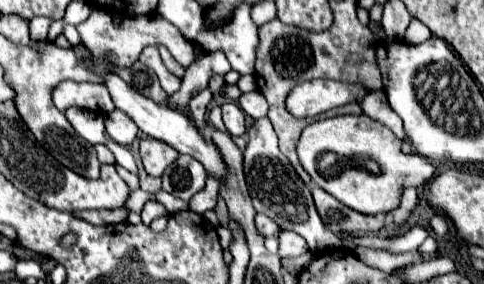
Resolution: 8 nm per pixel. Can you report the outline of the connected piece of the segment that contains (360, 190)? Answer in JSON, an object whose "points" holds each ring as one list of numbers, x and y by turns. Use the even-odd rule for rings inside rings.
{"points":[[368,115,330,117,308,125,298,141,298,159,318,187,354,211,368,215,392,213,400,207,404,189,420,187,434,175,434,165,428,159,404,155,402,141]]}

